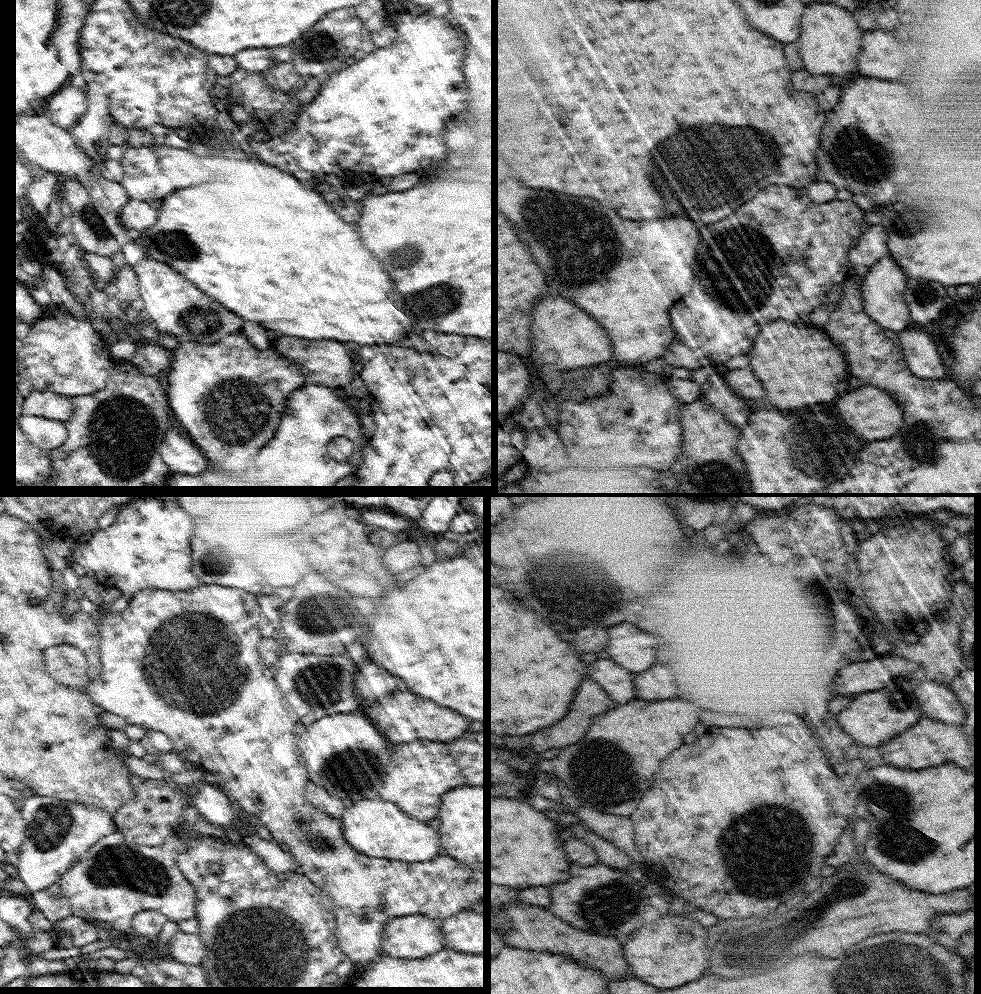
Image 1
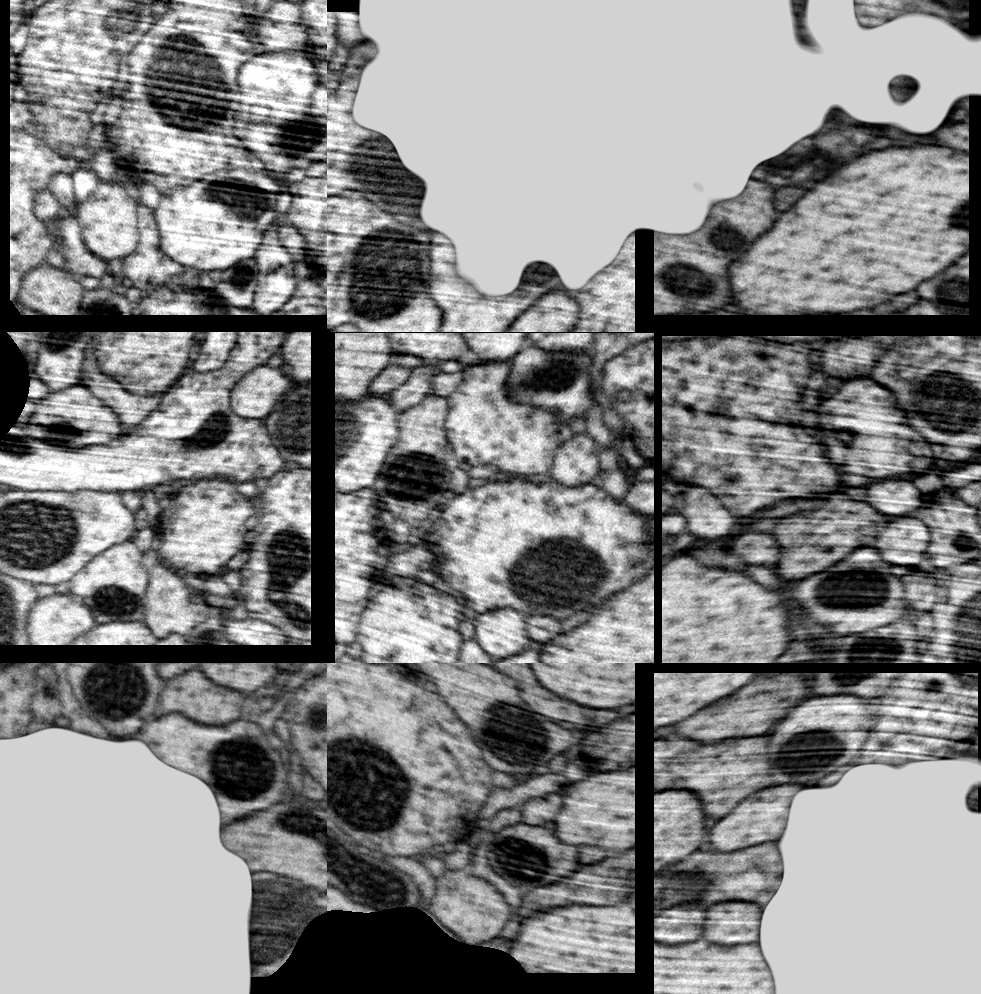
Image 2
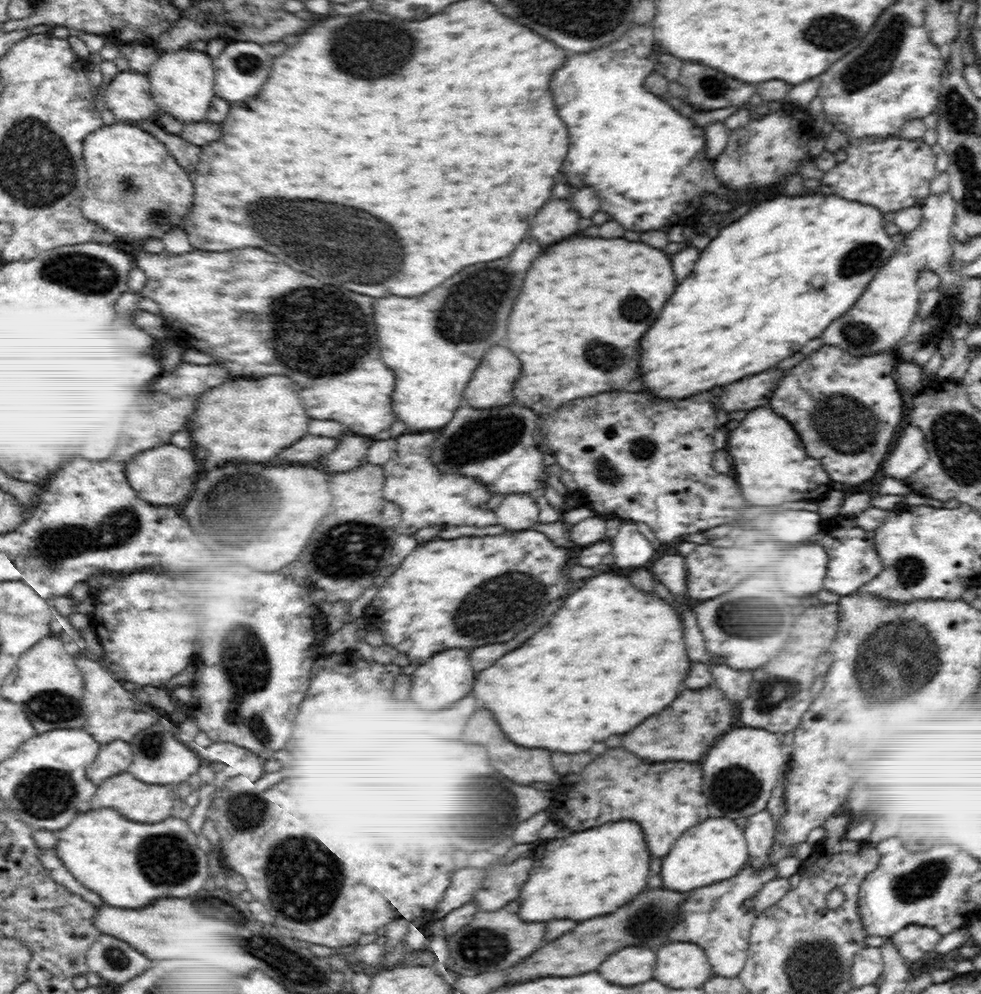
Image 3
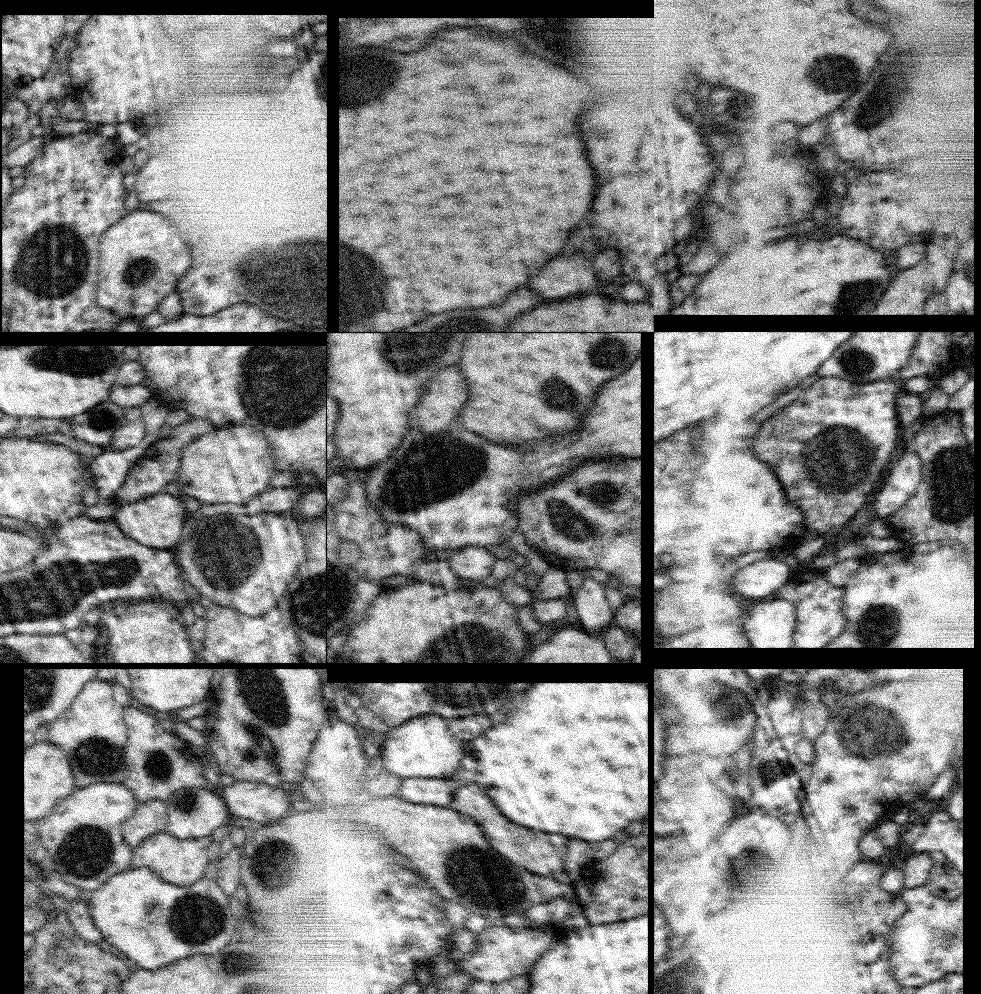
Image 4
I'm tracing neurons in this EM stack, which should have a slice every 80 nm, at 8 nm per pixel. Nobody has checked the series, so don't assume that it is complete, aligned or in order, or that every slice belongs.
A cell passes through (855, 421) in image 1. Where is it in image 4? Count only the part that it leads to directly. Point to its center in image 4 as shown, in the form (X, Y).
(153, 524)

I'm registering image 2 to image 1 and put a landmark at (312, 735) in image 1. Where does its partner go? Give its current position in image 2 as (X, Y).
(857, 712)

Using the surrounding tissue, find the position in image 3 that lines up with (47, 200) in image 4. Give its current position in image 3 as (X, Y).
(18, 100)

